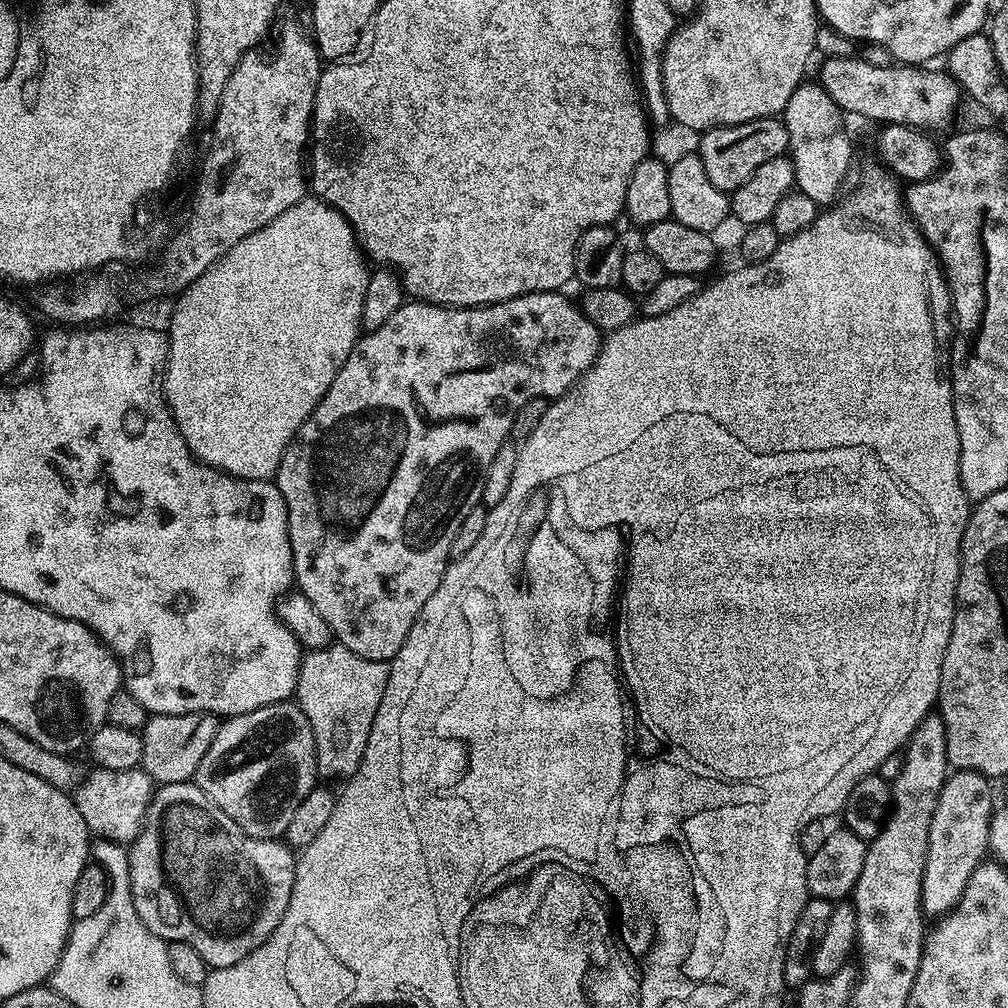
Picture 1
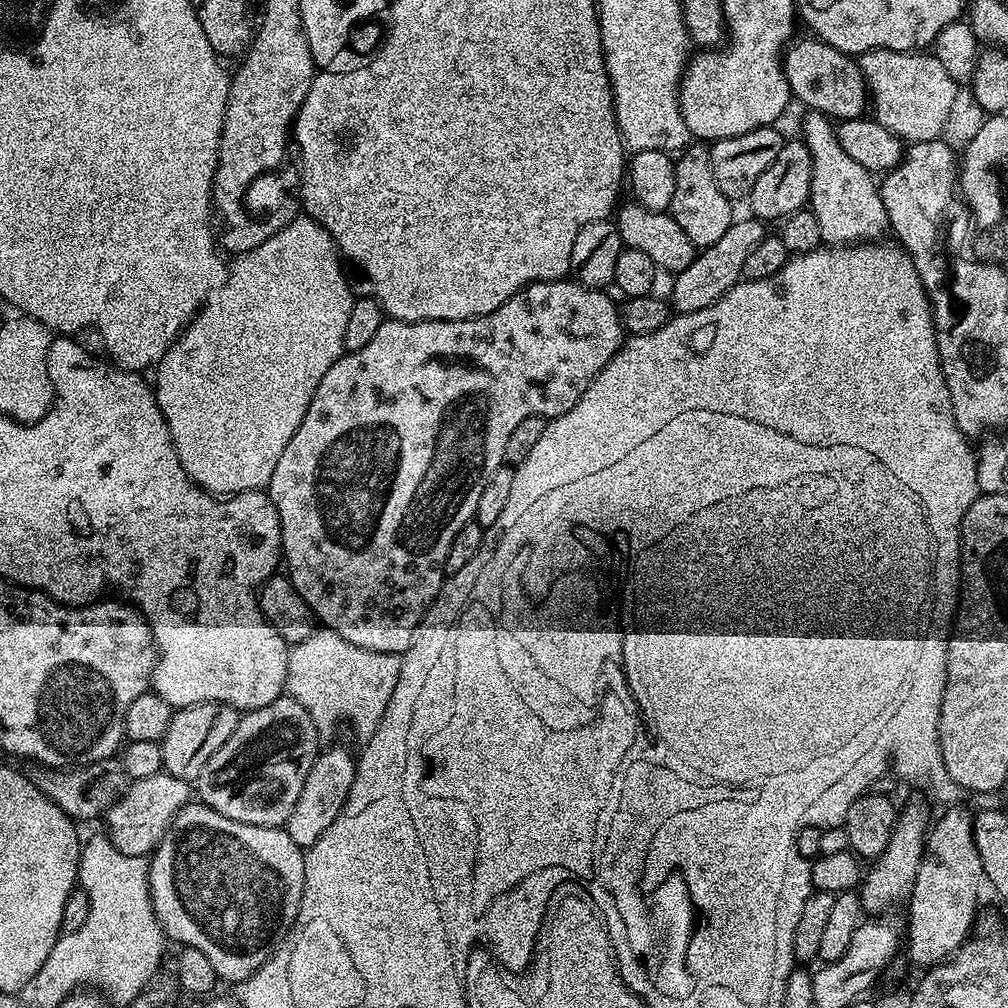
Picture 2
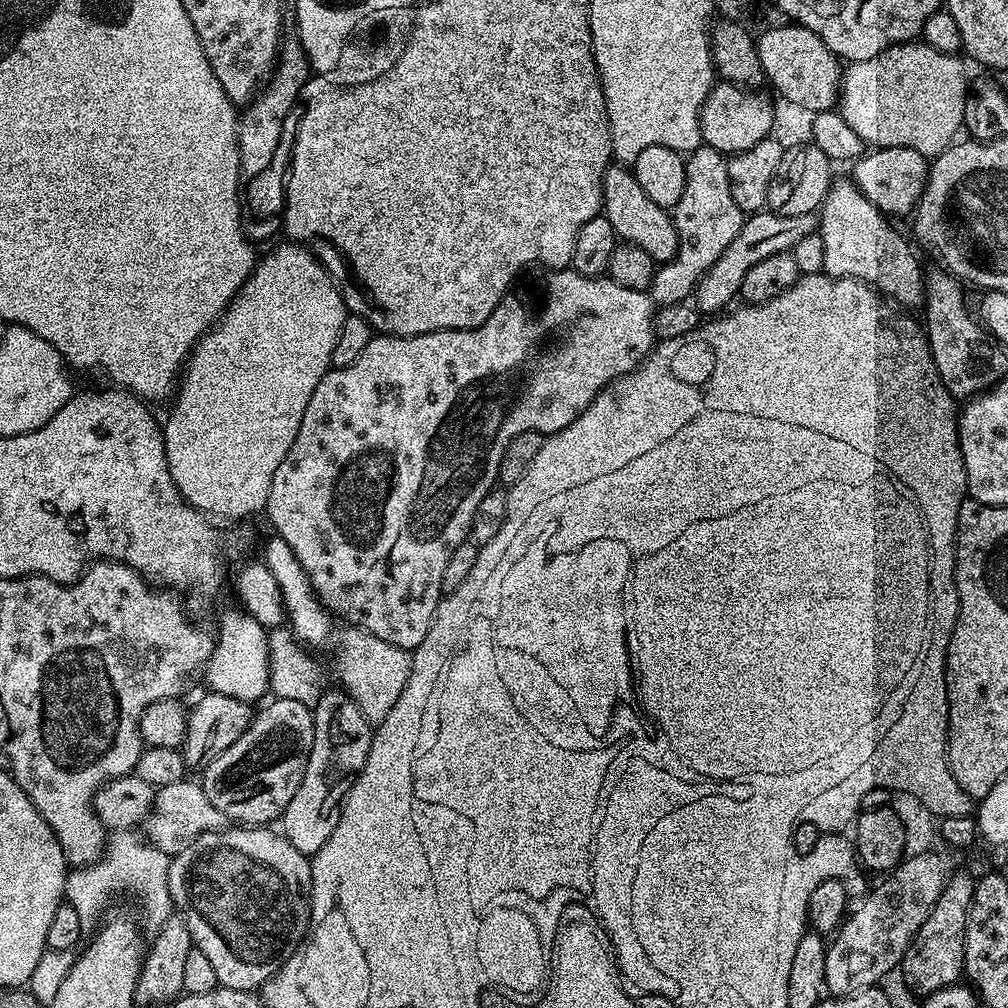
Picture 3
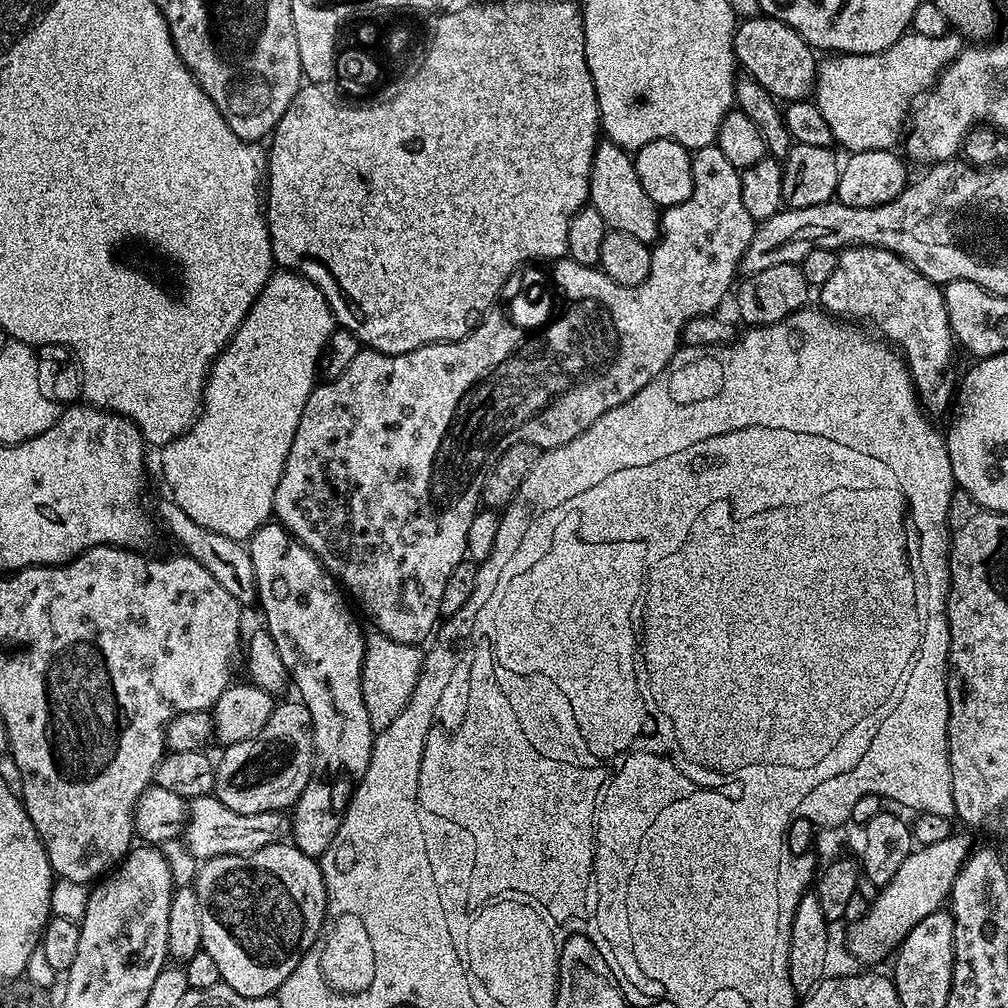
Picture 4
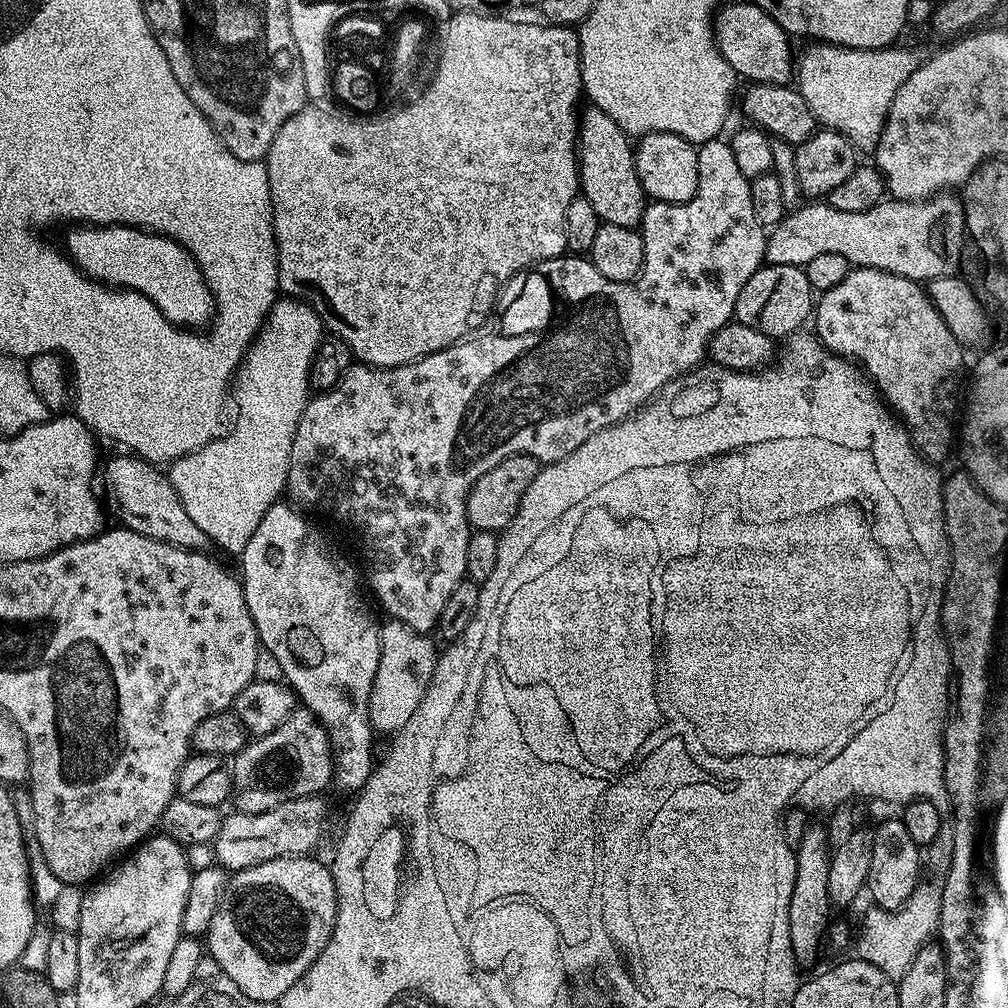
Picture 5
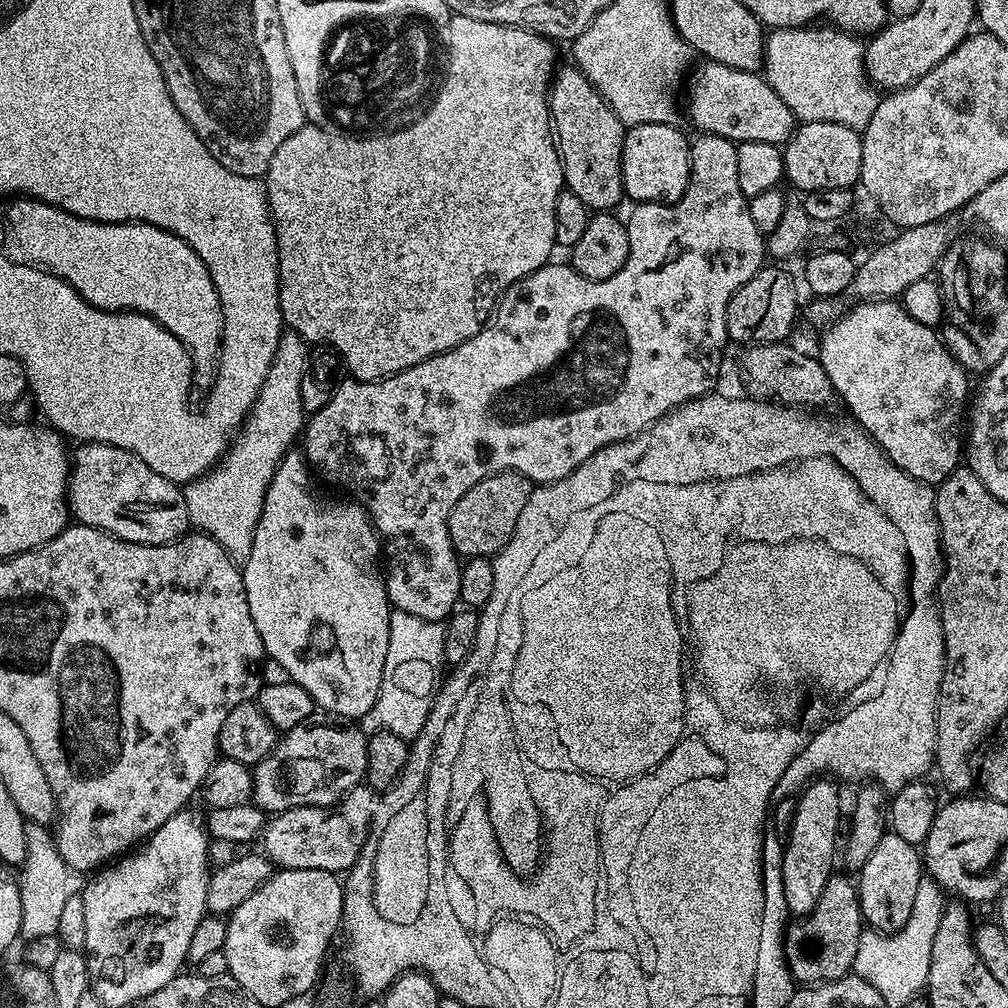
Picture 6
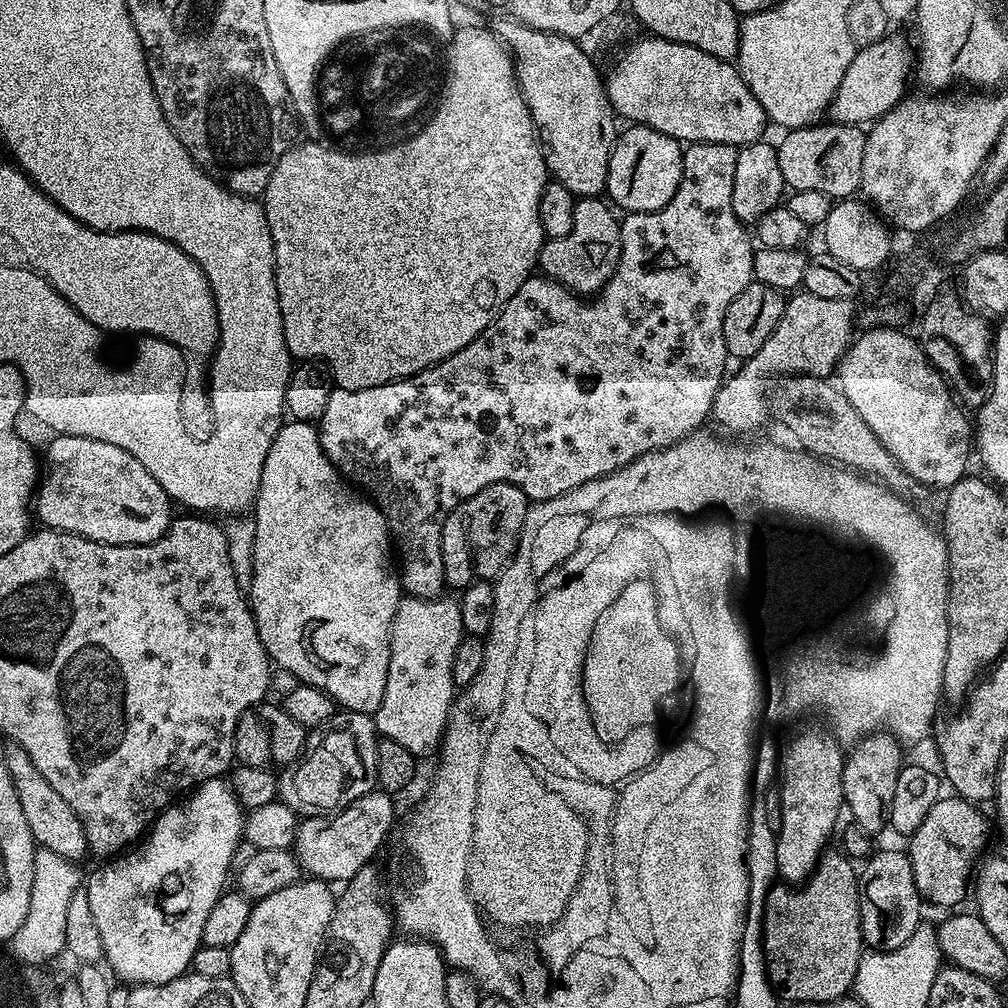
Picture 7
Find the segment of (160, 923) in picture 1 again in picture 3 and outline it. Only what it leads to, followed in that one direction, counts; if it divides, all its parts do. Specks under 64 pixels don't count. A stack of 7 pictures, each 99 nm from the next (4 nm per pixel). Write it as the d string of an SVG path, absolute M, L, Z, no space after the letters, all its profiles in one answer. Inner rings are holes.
M232 826L232 829L230 828L211 837L211 840L213 839L212 849L209 852L192 853L192 850L188 850L183 854L173 855L168 861L168 885L175 911L184 919L186 926L190 926L194 947L202 950L202 954L206 954L207 960L214 965L214 970L218 970L218 985L243 992L252 992L263 989L266 981L279 972L281 966L292 957L294 950L298 950L298 946L310 931L308 919L312 916L312 865L309 857L294 850L294 846L290 846L288 839L279 831L271 832L273 830L271 827Z

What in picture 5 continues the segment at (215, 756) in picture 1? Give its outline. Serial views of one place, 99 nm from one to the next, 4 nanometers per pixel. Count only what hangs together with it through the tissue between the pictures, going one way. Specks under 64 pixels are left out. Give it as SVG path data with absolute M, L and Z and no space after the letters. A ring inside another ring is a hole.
M300 706L290 714L290 718L286 718L286 722L282 722L282 726L278 726L278 730L270 730L270 734L249 739L231 761L230 771L231 799L234 804L236 800L235 807L246 813L265 812L287 800L323 793L325 791L323 788L332 784L332 744L319 718L310 709Z

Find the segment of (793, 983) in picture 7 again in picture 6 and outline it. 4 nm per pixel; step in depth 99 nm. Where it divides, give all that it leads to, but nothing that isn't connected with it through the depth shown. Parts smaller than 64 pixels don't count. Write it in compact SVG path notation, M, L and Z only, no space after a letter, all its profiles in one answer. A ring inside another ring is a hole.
M833 874L822 890L822 898L818 898L818 906L814 906L808 916L792 923L784 933L784 957L797 985L829 984L852 972L854 954L858 954L858 938L866 928L860 909L860 893L853 881L851 884L846 877Z

